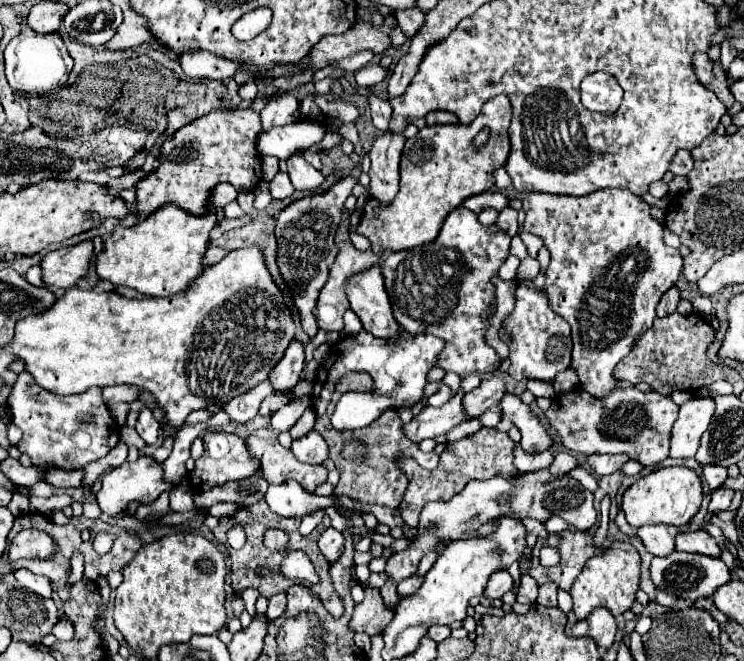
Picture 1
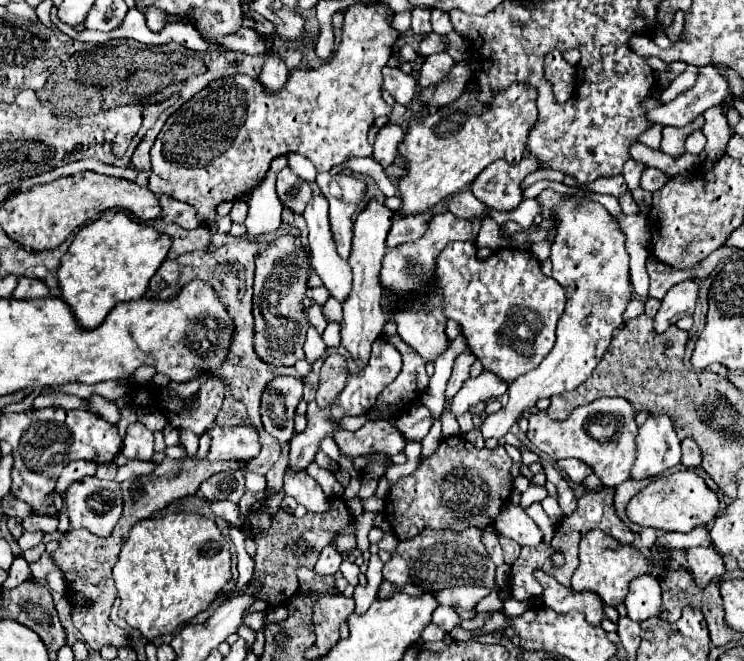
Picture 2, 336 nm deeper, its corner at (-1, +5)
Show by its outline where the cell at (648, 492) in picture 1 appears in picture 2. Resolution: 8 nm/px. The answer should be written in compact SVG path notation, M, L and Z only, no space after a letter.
M692 470L674 472L670 476L654 478L646 488L642 488L628 504L626 514L630 522L642 528L656 528L664 532L690 532L696 526L708 526L720 510L716 492L712 492L706 482Z

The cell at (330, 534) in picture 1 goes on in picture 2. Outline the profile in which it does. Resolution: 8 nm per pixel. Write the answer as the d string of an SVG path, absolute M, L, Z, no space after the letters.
M326 546L326 548L322 550L316 566L314 566L314 572L320 574L320 576L336 574L338 568L340 568L340 562L342 562L342 558L340 558L340 554L336 552L336 548L334 548L334 546Z

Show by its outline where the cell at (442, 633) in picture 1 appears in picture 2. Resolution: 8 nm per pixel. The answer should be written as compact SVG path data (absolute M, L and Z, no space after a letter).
M438 606L436 612L432 614L432 624L440 626L440 628L444 628L444 630L448 630L448 632L458 626L458 620L460 620L458 614L456 614L454 608L450 608L450 606Z

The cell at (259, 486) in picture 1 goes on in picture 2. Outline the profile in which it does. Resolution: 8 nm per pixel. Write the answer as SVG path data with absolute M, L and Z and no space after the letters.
M242 470L218 472L200 484L200 492L210 502L218 500L238 502L240 496L244 494L244 472Z

